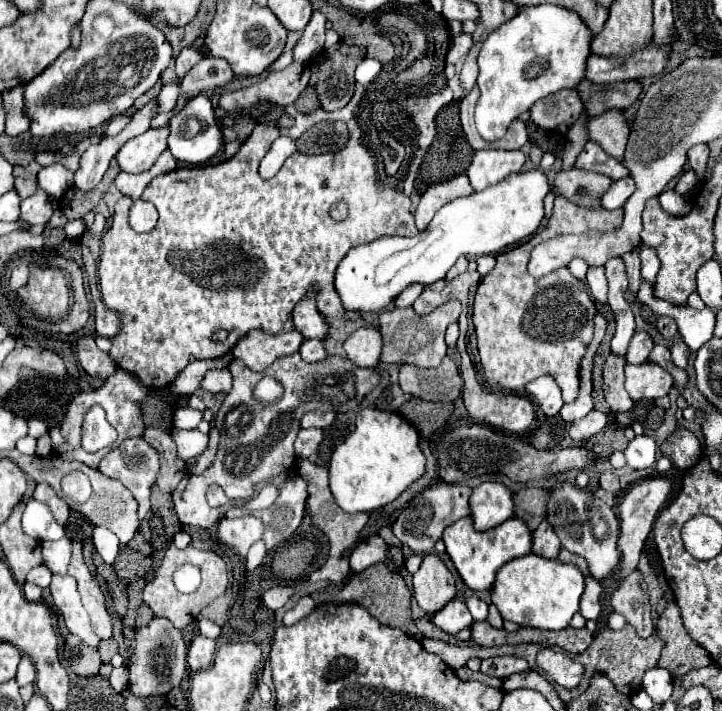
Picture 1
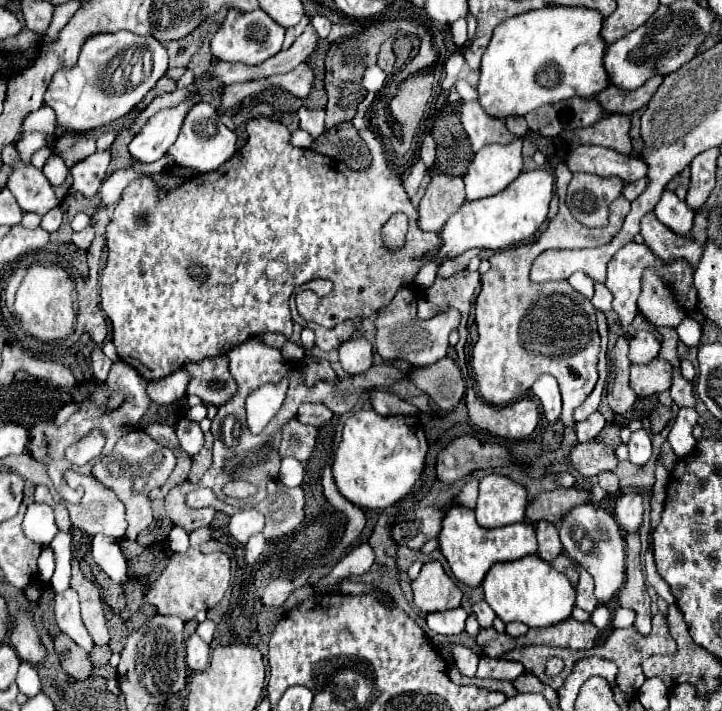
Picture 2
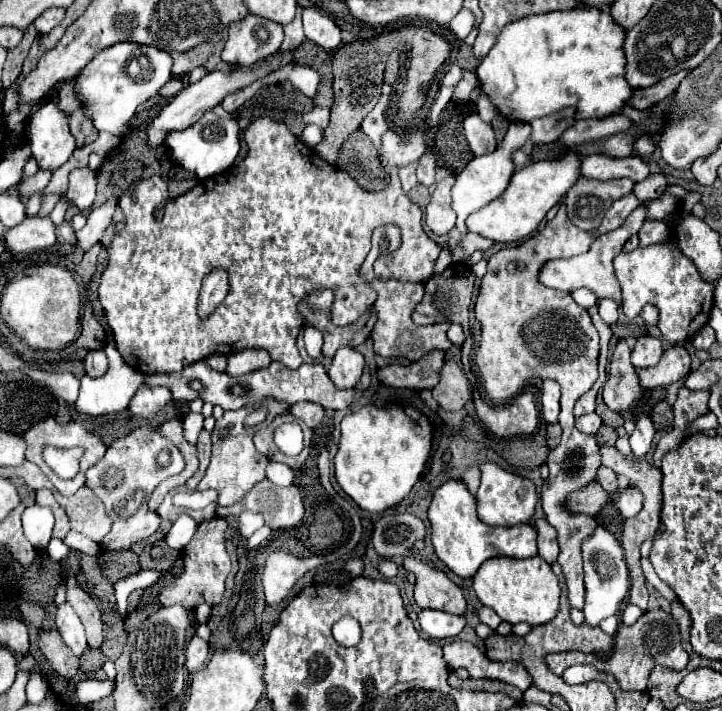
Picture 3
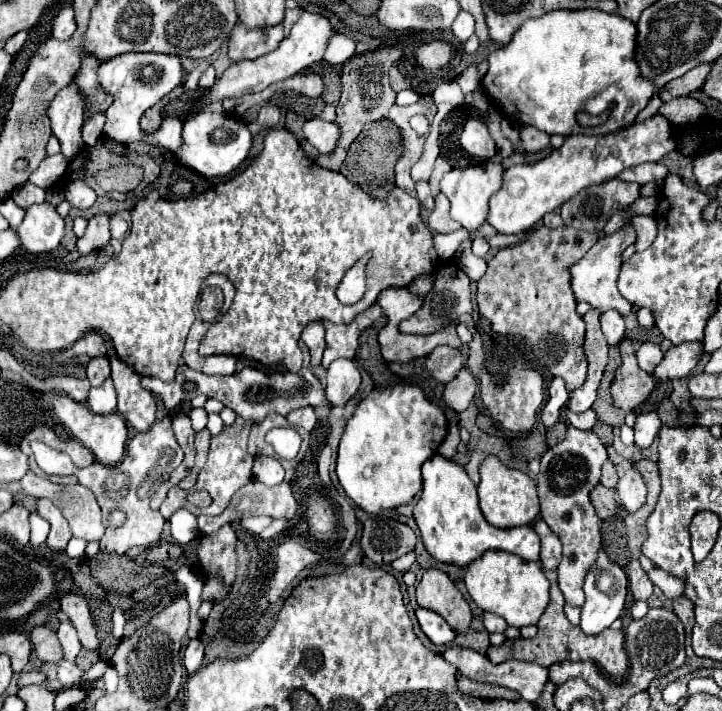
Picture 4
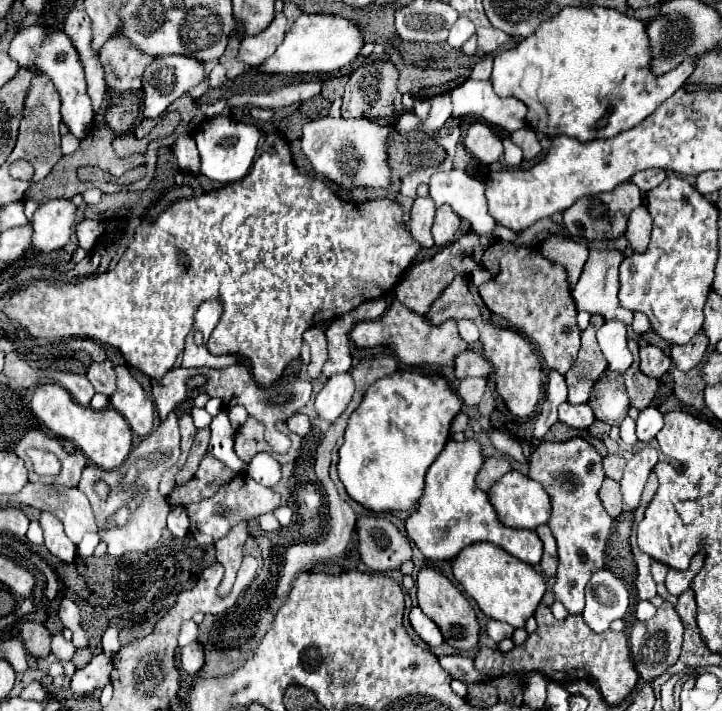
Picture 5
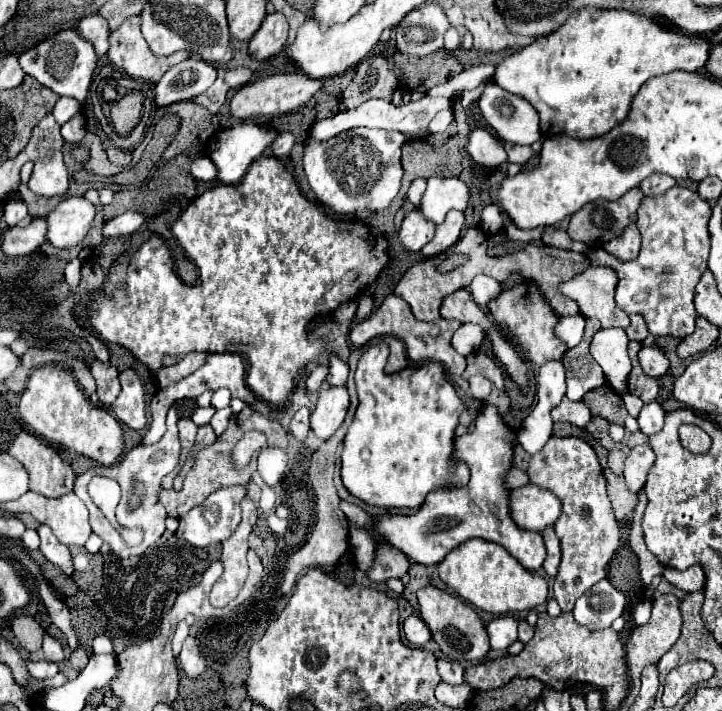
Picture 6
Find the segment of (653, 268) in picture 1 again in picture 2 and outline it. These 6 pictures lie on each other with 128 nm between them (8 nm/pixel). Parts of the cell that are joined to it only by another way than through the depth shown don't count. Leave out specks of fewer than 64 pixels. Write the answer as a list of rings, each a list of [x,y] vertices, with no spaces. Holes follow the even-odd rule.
[[[650,268],[642,276],[642,292],[638,298],[638,308],[656,326],[676,328],[686,318],[686,312],[678,304],[676,296],[660,280],[658,272]]]

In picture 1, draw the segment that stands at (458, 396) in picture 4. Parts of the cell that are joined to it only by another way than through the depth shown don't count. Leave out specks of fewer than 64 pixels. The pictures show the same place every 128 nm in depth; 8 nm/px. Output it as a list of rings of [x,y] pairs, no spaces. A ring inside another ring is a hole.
[[[448,356],[438,368],[418,368],[402,366],[400,368],[400,388],[420,400],[432,402],[452,402],[462,392],[462,376]]]

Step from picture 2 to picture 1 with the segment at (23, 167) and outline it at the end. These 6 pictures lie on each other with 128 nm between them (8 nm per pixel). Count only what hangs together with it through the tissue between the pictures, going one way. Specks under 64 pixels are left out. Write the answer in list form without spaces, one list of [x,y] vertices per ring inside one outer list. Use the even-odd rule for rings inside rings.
[[[38,190],[30,198],[22,200],[20,204],[20,224],[34,226],[34,224],[46,224],[52,216],[52,200],[44,190]]]

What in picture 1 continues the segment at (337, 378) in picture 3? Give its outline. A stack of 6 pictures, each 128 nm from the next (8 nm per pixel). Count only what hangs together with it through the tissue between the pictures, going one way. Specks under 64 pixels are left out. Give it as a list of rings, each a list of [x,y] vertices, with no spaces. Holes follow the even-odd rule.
[[[362,326],[344,342],[348,360],[360,368],[374,368],[382,352],[382,334],[376,326]]]

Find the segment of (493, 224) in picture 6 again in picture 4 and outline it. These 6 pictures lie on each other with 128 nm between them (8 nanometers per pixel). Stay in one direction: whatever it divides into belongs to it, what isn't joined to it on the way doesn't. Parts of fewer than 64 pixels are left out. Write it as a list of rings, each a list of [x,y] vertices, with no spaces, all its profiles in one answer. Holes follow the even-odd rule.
[[[488,162],[486,166],[470,166],[470,168],[454,168],[452,172],[448,172],[440,186],[442,192],[450,198],[452,204],[452,218],[456,222],[462,224],[462,228],[466,228],[470,232],[470,236],[484,224],[486,214],[488,214],[488,200],[492,194],[496,194],[502,188],[502,174],[504,174],[504,166],[498,162]]]

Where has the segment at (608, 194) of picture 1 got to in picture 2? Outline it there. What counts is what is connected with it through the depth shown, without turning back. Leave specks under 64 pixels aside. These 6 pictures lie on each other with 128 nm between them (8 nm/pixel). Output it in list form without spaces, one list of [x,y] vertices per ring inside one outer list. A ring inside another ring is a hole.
[[[646,178],[636,180],[636,182],[628,182],[628,184],[624,184],[624,188],[622,188],[622,196],[632,202],[632,200],[636,200],[636,196],[640,196],[640,192],[646,188],[646,184],[648,184]]]

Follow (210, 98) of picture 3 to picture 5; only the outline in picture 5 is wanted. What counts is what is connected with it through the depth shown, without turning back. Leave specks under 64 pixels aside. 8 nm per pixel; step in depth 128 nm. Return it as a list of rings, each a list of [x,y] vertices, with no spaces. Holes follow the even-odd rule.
[[[300,14],[278,50],[252,70],[256,74],[326,74],[348,66],[360,52],[364,40],[358,24],[328,14]]]

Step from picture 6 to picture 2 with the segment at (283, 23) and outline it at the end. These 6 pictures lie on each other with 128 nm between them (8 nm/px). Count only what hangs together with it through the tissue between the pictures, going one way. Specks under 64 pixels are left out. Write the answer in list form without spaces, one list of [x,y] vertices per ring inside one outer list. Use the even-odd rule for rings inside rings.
[[[230,8],[222,26],[218,28],[218,32],[210,40],[210,50],[212,50],[212,56],[218,60],[260,66],[264,60],[276,56],[282,50],[284,32],[286,30],[260,8],[254,12],[240,12],[236,8]]]

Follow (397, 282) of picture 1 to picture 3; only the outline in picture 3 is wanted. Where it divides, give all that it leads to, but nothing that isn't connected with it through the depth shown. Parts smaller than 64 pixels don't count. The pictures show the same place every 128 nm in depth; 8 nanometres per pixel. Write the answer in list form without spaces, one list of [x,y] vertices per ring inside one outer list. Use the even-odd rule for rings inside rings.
[[[568,152],[562,160],[542,160],[522,170],[516,170],[516,176],[512,176],[512,184],[508,186],[508,192],[504,192],[502,196],[498,196],[496,200],[472,212],[466,218],[468,232],[480,234],[498,244],[526,238],[538,228],[546,212],[554,204],[558,204],[564,198],[564,194],[570,190],[570,186],[580,178],[580,160],[582,158],[576,152]]]

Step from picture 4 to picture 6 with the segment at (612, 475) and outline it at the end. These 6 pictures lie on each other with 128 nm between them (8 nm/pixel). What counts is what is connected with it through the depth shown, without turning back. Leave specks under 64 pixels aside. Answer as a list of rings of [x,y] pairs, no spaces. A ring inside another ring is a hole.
[[[614,448],[614,450],[610,450],[610,454],[608,454],[608,468],[614,470],[616,474],[622,474],[622,470],[624,470],[624,460],[626,460],[626,452],[620,450],[620,448]]]

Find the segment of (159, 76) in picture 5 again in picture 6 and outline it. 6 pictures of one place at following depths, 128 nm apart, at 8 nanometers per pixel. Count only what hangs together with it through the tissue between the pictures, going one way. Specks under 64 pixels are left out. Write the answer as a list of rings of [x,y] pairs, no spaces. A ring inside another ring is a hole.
[[[188,58],[172,66],[154,86],[154,102],[164,108],[174,102],[192,100],[208,90],[216,80],[216,70],[204,60]]]

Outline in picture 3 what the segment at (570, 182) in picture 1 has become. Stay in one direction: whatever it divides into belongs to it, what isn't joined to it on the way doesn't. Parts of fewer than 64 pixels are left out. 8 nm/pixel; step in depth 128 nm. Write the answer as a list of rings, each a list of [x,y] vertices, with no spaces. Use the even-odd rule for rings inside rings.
[[[580,176],[580,180],[566,194],[568,218],[580,230],[596,230],[610,204],[620,196],[628,196],[632,188],[634,182],[628,178],[614,178],[602,182]]]

